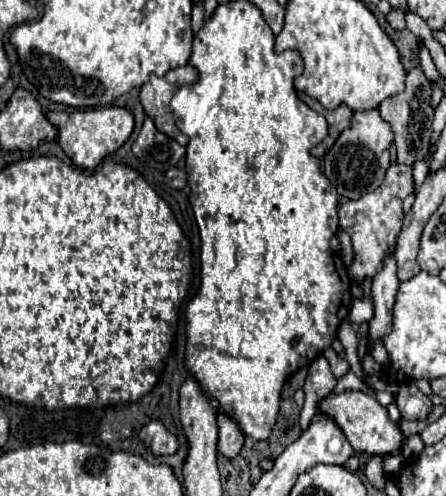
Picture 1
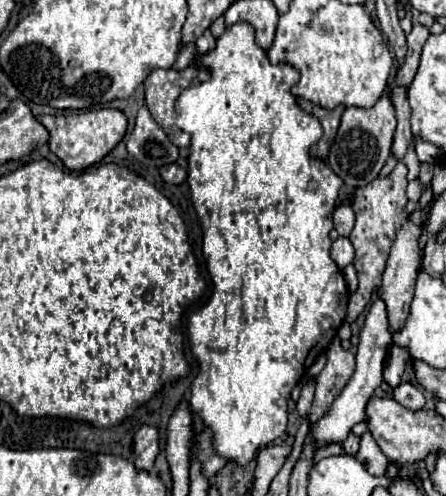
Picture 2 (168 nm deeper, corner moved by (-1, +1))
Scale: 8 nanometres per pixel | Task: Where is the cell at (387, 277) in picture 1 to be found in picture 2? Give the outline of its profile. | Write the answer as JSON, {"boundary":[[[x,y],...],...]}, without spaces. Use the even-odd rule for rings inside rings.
{"boundary":[[[377,299],[365,319],[365,325],[361,329],[359,335],[359,347],[357,347],[357,365],[355,365],[355,373],[349,379],[349,383],[345,385],[345,389],[341,391],[341,395],[333,401],[331,409],[325,413],[325,417],[321,421],[317,421],[317,427],[313,429],[313,439],[315,439],[315,447],[325,447],[329,443],[339,443],[343,441],[349,431],[353,429],[355,423],[365,419],[365,405],[371,399],[373,391],[381,385],[383,381],[383,363],[385,363],[385,355],[389,351],[391,345],[391,333],[389,333],[389,323],[387,323],[387,311],[385,311],[385,303],[381,299]]]}

